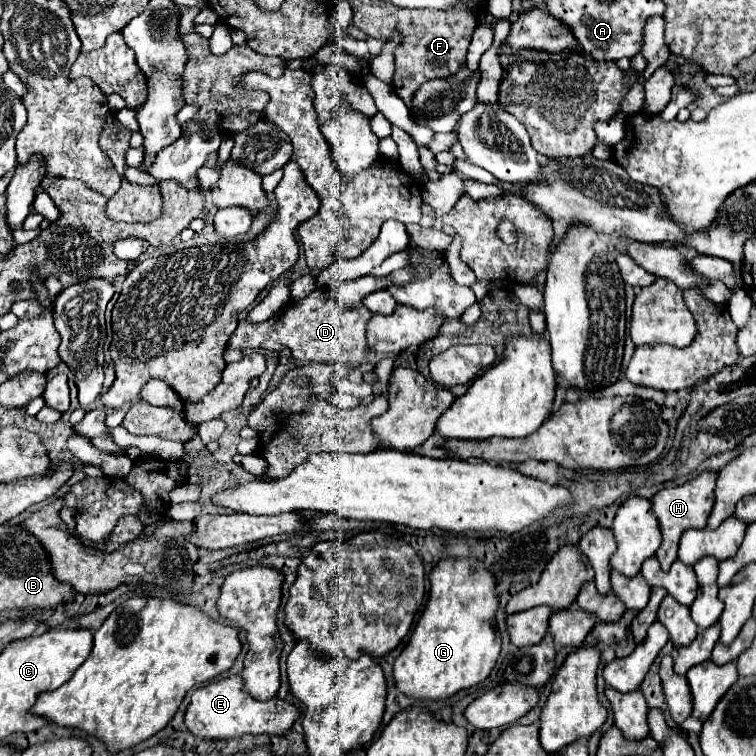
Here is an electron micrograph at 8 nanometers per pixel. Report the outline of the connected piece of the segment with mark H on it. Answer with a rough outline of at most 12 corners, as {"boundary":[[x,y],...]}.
{"boundary":[[715,472],[659,490],[653,514],[661,526],[657,560],[667,572],[679,538],[705,528]]}

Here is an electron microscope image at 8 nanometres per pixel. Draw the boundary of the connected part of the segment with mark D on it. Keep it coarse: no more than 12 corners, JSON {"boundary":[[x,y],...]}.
{"boundary":[[317,288],[269,320],[241,320],[237,350],[287,346],[299,362],[355,364],[369,352],[363,306]]}

